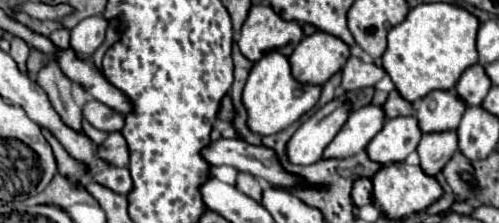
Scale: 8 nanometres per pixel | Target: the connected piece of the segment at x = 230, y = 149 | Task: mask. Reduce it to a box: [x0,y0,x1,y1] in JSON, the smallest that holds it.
[202,139,304,189]

